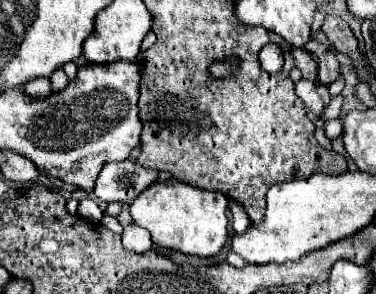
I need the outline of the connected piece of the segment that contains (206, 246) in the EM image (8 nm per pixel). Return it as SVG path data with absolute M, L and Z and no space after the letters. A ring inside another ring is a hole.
M179 180L155 182L149 190L141 192L129 206L133 222L149 230L155 246L179 250L183 254L211 258L223 252L227 240L231 238L227 220L229 198L221 192L201 190Z

